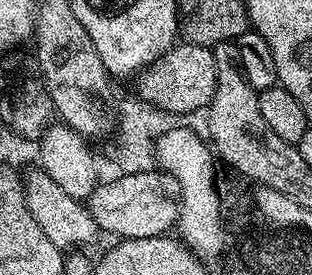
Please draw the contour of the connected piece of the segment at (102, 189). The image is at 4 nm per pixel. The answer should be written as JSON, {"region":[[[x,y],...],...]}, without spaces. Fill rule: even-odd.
{"region":[[[163,170],[155,172],[139,172],[138,174],[120,174],[117,180],[97,183],[94,194],[86,201],[94,222],[100,227],[101,233],[108,232],[112,238],[133,240],[134,238],[154,238],[171,233],[180,219],[180,187],[173,176]]]}

